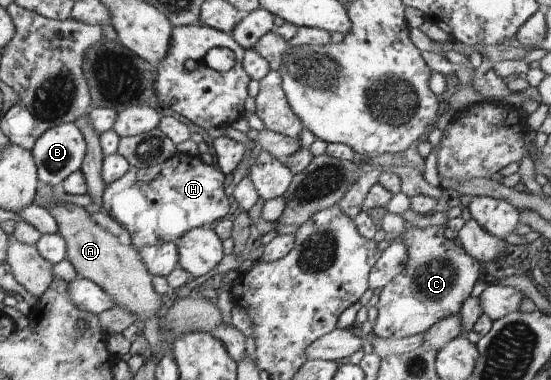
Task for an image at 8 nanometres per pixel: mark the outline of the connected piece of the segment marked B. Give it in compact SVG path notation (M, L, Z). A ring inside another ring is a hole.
M73 121L54 126L43 134L31 150L37 162L40 184L58 186L83 168L84 158L87 154L87 142L80 127Z

